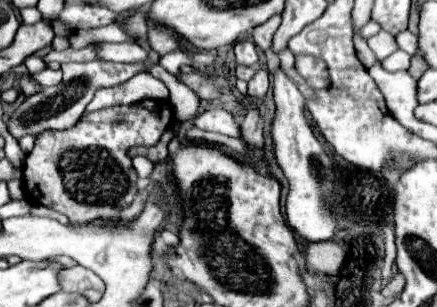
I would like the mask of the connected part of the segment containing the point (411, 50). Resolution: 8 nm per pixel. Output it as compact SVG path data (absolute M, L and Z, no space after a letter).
M408 32L396 36L396 42L398 42L398 48L406 50L410 56L414 56L418 50L418 36L408 36Z

